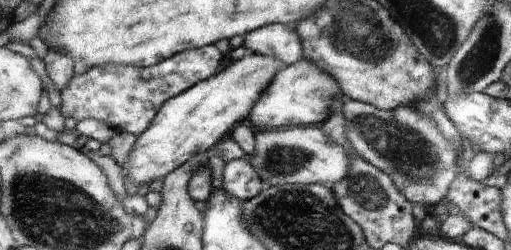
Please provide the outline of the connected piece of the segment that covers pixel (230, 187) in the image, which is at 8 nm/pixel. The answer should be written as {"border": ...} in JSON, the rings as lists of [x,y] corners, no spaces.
{"border":[[[236,159],[226,163],[222,173],[223,188],[240,200],[254,198],[262,192],[264,182],[246,159]]]}

